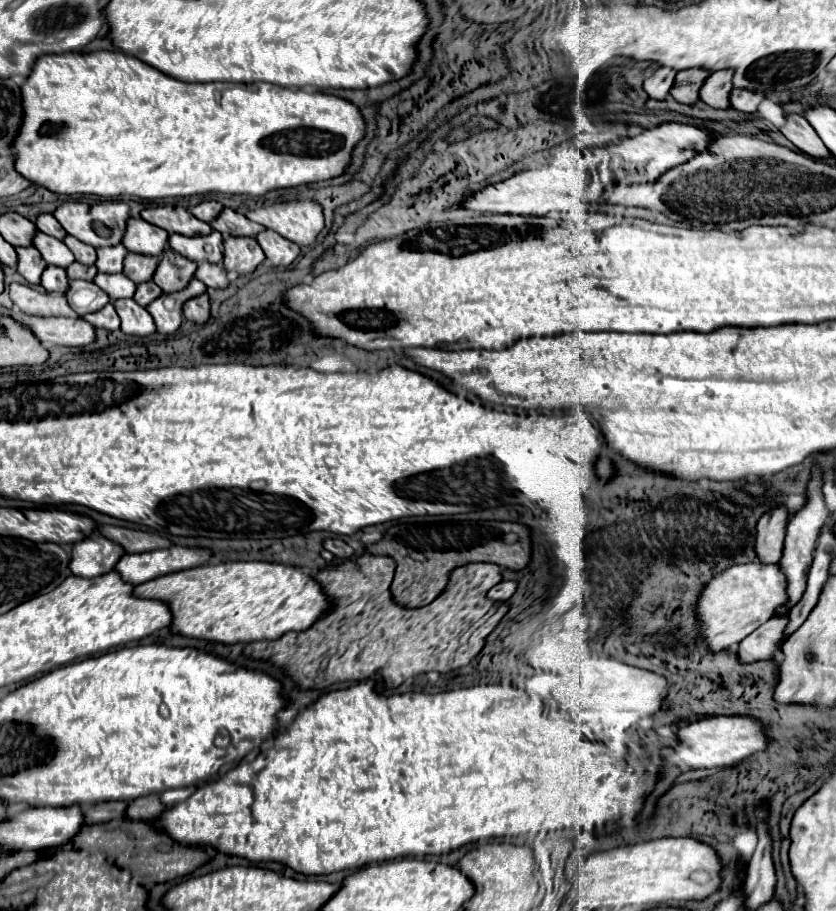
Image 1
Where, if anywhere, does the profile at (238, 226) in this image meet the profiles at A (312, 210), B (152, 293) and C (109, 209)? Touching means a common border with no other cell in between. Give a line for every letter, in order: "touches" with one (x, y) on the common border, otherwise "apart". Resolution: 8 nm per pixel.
A: touches (254, 222)
B: apart
C: apart

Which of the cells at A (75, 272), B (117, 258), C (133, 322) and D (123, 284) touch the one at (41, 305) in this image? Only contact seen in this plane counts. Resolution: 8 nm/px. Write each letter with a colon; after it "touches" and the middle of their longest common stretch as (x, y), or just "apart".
A: apart
B: apart
C: apart
D: apart

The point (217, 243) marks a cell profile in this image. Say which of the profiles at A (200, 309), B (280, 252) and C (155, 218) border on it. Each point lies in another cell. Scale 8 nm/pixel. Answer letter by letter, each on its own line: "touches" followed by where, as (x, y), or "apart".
A: apart
B: apart
C: touches (190, 236)

